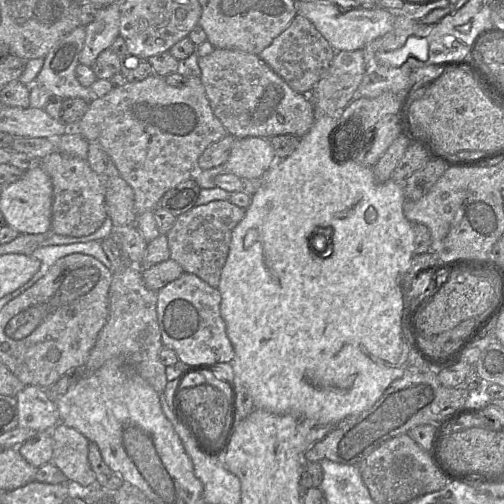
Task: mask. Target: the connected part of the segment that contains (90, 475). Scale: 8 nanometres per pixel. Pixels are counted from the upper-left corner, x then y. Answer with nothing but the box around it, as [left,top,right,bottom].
[51,422,97,486]

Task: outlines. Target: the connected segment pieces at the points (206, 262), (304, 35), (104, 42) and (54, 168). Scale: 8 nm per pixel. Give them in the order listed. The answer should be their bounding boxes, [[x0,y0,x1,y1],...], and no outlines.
[[167,200,246,288],[258,15,336,95],[79,3,120,67],[42,151,108,237]]

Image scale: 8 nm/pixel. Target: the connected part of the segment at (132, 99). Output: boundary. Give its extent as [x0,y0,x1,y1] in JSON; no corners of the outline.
[75,73,228,217]

